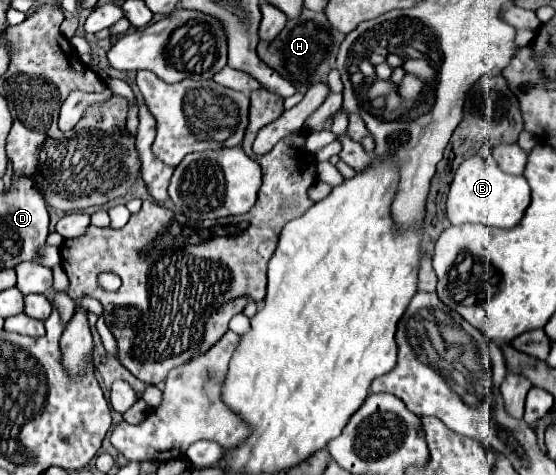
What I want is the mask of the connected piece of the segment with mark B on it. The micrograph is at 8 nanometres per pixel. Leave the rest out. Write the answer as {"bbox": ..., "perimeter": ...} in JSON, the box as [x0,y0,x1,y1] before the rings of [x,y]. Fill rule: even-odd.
{"bbox":[447,152,531,228],"perimeter":[[[477,152],[473,156],[469,156],[455,172],[455,178],[453,178],[451,188],[449,188],[449,198],[447,198],[447,218],[451,220],[451,224],[481,222],[481,224],[491,226],[491,228],[513,228],[523,218],[523,214],[529,206],[529,198],[531,198],[531,188],[523,176],[513,176],[513,174],[499,170],[497,162],[491,156],[483,158]]]}

